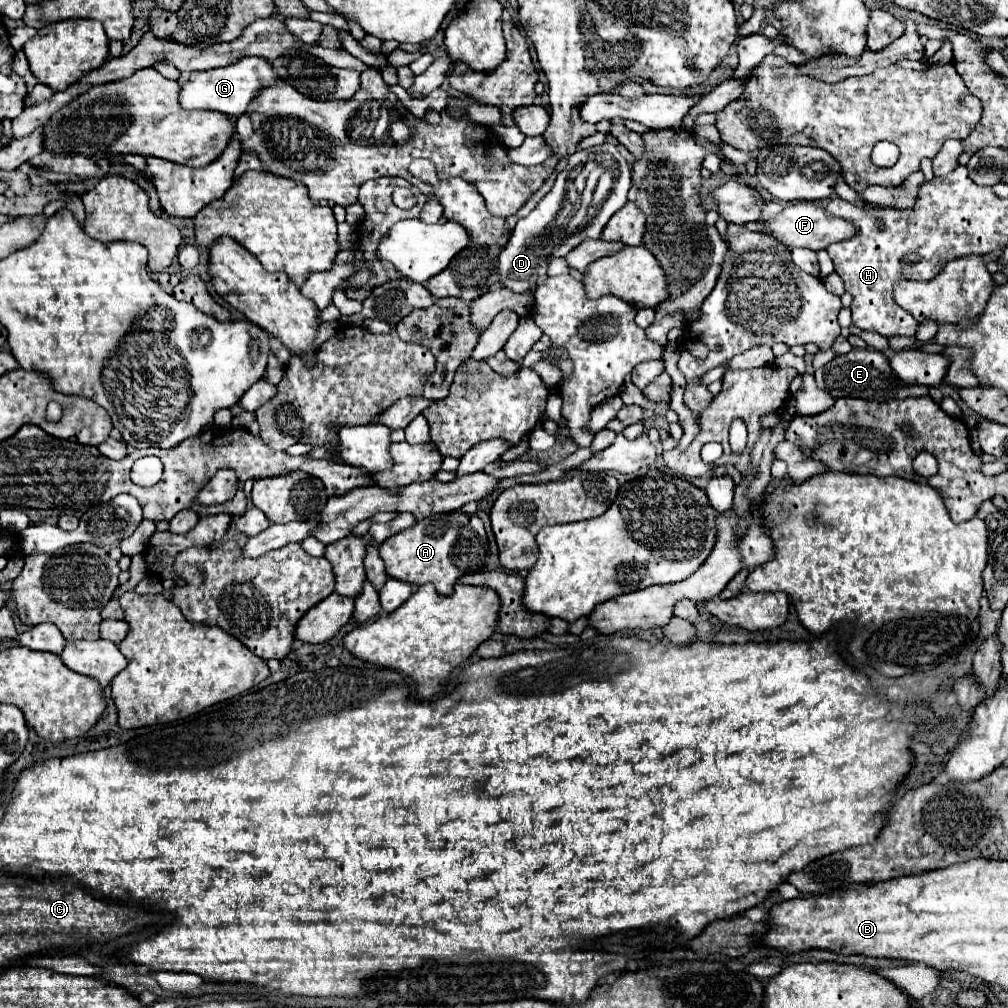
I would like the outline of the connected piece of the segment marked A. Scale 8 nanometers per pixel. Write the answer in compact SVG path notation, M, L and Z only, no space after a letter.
M461 510L447 514L433 514L411 528L401 530L379 546L379 556L385 562L385 570L391 578L405 580L413 586L425 582L435 584L443 596L453 594L453 586L463 574L483 572L489 560L489 542L483 522L477 514L465 514Z

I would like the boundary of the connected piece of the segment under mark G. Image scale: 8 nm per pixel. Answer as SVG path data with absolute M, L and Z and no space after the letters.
M245 56L233 64L221 66L221 68L213 68L213 70L205 70L205 72L193 72L189 76L189 80L183 84L181 88L181 106L185 110L217 110L223 112L227 116L241 116L245 114L247 106L251 104L253 98L259 96L259 92L263 88L269 88L273 84L277 84L281 78L275 72L271 60L267 58L259 58L259 56Z

